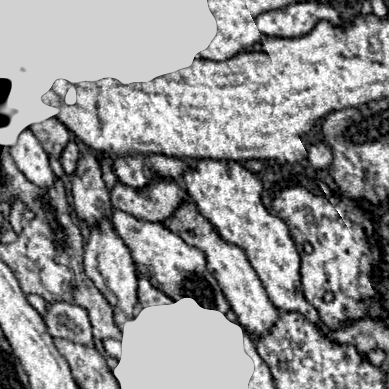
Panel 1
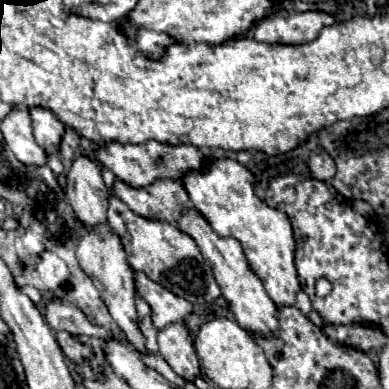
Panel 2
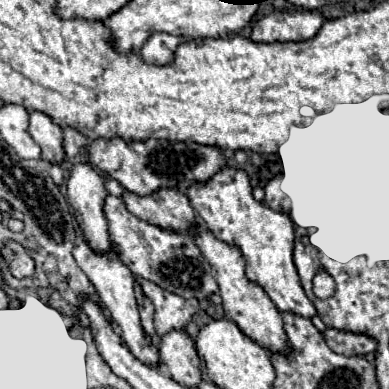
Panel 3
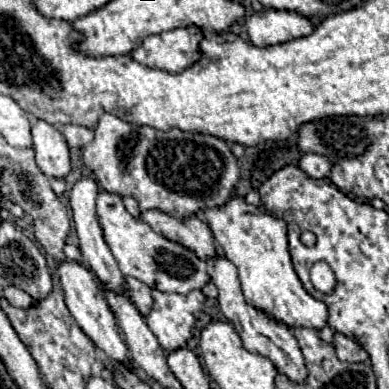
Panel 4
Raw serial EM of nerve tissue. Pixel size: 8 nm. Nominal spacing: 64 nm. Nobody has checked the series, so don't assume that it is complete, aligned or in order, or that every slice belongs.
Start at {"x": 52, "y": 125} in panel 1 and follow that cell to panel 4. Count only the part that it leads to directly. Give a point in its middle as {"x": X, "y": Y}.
{"x": 52, "y": 154}

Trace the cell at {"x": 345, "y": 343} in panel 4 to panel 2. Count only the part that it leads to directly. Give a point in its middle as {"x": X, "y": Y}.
{"x": 366, "y": 337}

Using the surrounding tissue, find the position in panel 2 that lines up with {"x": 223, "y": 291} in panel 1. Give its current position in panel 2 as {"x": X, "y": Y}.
{"x": 219, "y": 281}

